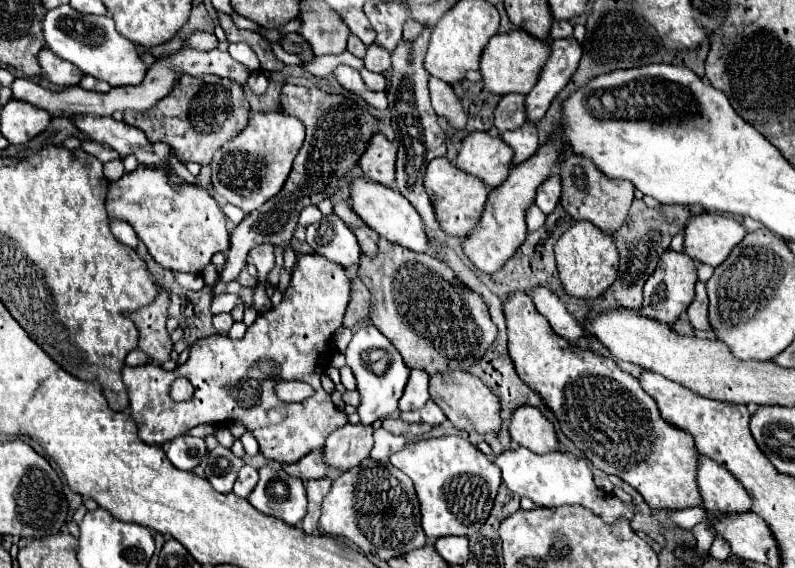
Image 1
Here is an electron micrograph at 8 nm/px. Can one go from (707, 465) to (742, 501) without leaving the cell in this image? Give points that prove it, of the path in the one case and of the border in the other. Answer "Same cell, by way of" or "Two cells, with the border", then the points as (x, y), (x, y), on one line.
Same cell, by way of (706, 482)

